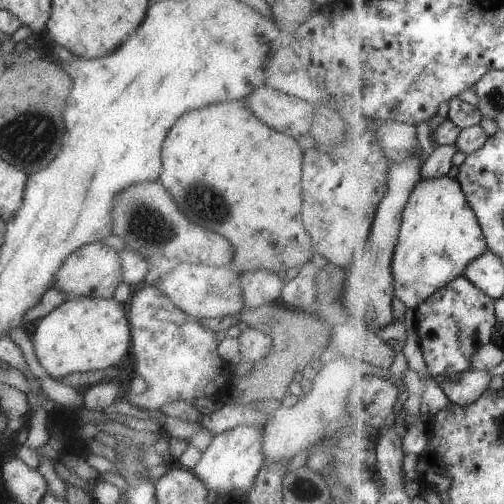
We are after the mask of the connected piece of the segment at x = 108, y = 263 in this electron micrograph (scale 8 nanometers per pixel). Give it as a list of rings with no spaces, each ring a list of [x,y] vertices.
[[[94,241],[77,248],[69,256],[65,256],[65,260],[61,262],[57,274],[53,276],[52,288],[59,290],[65,301],[79,296],[112,299],[114,290],[122,282],[122,269],[117,254],[117,250],[100,241]]]

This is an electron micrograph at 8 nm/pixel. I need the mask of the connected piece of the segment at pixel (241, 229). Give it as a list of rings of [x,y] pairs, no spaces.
[[[245,100],[211,104],[181,114],[167,133],[160,150],[161,173],[157,182],[175,200],[175,206],[193,224],[223,236],[235,252],[232,269],[238,274],[266,269],[284,274],[313,256],[312,244],[301,219],[301,164],[303,152],[295,139],[265,126],[249,112]]]

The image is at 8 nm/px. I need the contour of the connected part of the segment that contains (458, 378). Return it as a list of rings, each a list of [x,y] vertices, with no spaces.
[[[469,370],[461,373],[434,376],[450,402],[470,404],[488,389],[491,376],[484,370]]]

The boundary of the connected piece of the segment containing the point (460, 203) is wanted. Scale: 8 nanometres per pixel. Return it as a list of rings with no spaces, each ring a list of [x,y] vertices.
[[[443,176],[443,178],[435,178],[435,180],[422,179],[413,190],[405,208],[393,264],[391,264],[395,297],[401,300],[407,309],[416,310],[437,290],[463,276],[468,266],[488,251],[490,249],[484,230],[481,229],[475,212],[469,206],[469,200],[457,178]]]

